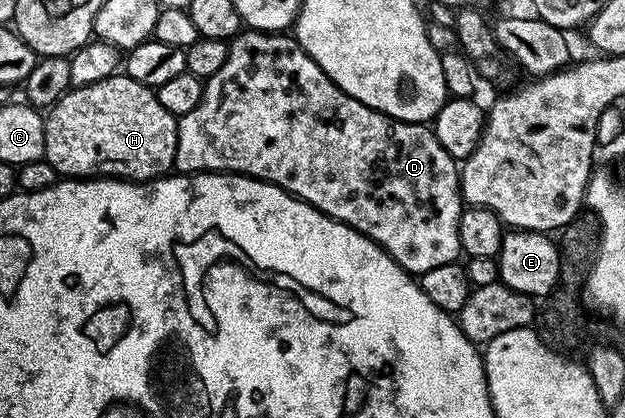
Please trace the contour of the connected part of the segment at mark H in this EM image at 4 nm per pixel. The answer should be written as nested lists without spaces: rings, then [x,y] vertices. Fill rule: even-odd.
[[[115,74],[105,76],[102,80],[97,80],[91,84],[79,84],[71,87],[70,91],[65,92],[62,97],[54,104],[54,107],[45,113],[46,121],[46,154],[45,163],[50,163],[58,171],[57,175],[62,178],[90,178],[95,174],[101,174],[106,178],[125,178],[128,180],[152,180],[171,171],[170,167],[175,167],[178,155],[178,121],[171,112],[164,110],[160,106],[155,89],[147,88],[146,85],[136,82],[132,77],[125,74]]]

